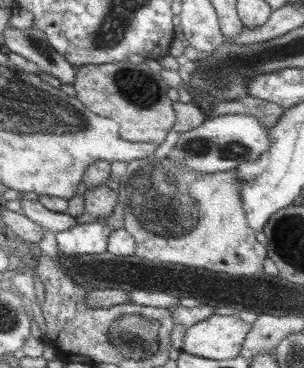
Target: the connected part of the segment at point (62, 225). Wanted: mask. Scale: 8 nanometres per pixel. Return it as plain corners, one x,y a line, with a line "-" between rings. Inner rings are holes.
19,199
21,209
30,220
42,226
45,230
51,230
55,233
61,233
63,230
71,229
76,226
76,217
70,216
64,212
54,212
48,210
40,201
29,201
26,199

